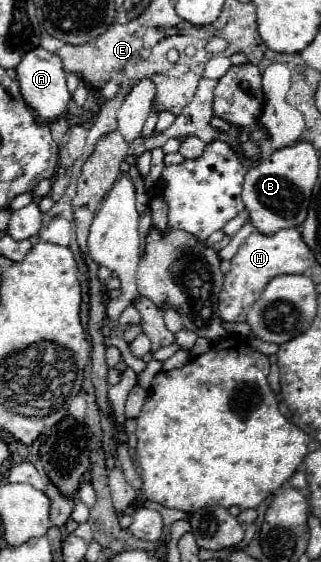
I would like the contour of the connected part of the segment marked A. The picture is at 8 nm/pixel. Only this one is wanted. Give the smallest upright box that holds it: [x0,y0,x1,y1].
[17,47,71,123]

